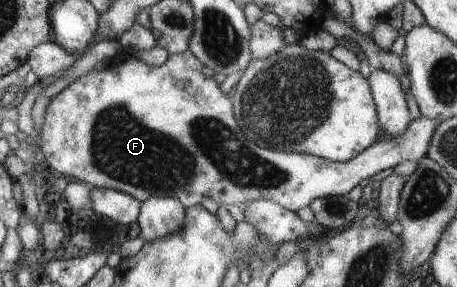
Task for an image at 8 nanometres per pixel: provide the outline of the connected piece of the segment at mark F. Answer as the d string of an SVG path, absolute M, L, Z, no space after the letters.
M188 50L169 54L161 67L146 65L134 56L119 63L109 63L103 71L91 70L86 76L79 77L55 95L47 107L39 135L39 149L49 164L48 168L52 167L61 175L85 183L92 189L121 191L140 203L153 197L176 198L186 209L201 205L204 197L211 197L226 206L244 206L265 199L296 213L310 206L315 199L348 195L361 180L404 161L418 161L428 156L431 139L440 125L438 120L422 115L411 121L401 135L385 136L347 162L331 162L310 154L269 150L258 147L242 132L241 125L233 117L231 99L221 91L215 77L204 75L204 69L202 61Z

